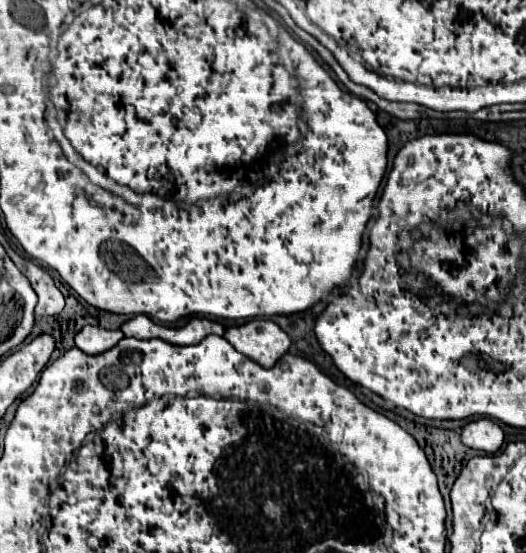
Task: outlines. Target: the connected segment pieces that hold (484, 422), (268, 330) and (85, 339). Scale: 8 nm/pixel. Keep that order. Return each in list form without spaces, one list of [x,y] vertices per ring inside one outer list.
[[[476,419],[462,429],[462,443],[470,449],[496,453],[504,443],[504,431],[492,419]]]
[[[252,319],[248,323],[228,327],[224,337],[240,353],[262,367],[274,367],[290,347],[290,337],[270,319]]]
[[[86,325],[74,339],[76,339],[76,347],[82,349],[84,353],[98,355],[114,347],[122,337],[124,337],[122,331],[110,331],[110,329]]]

